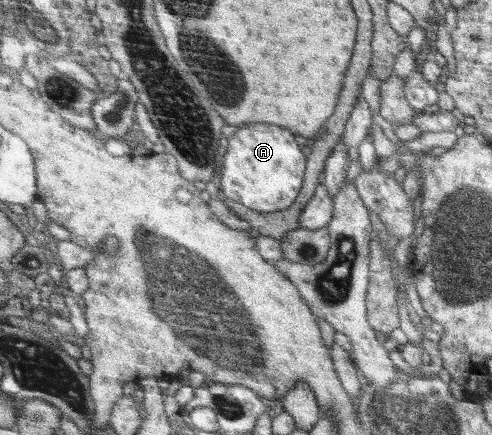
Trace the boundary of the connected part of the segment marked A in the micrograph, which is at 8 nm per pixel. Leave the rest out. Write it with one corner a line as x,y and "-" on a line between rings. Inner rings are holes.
265,123
243,125
229,137
228,145
219,181
222,198
238,201
249,209
265,213
281,212
294,203
305,183
305,155
295,143
291,131

